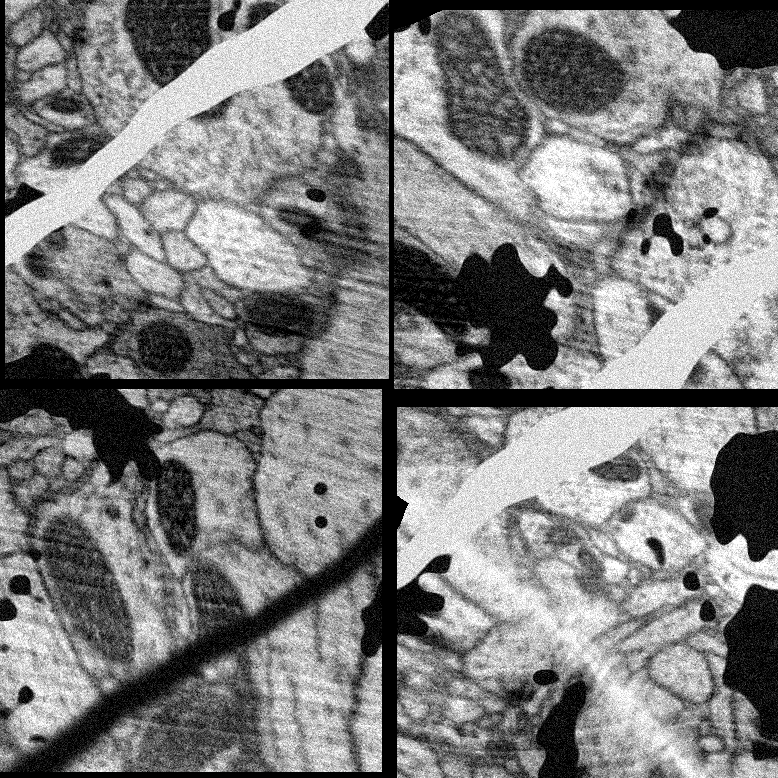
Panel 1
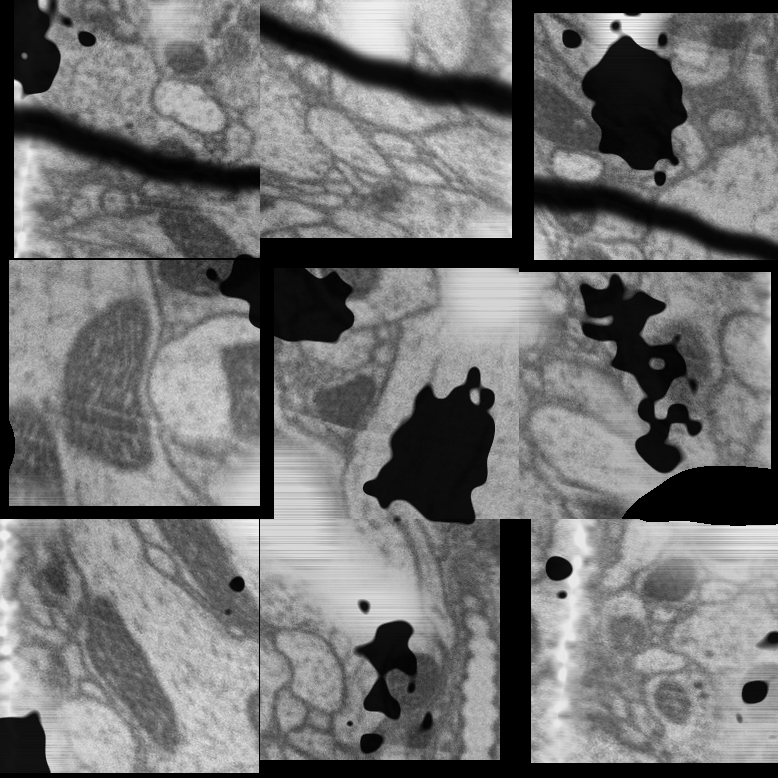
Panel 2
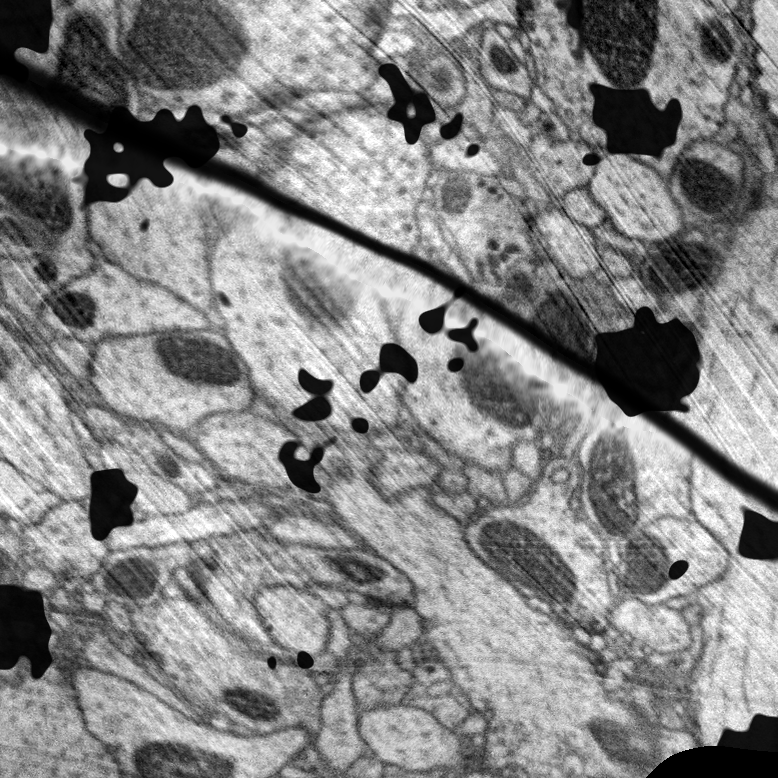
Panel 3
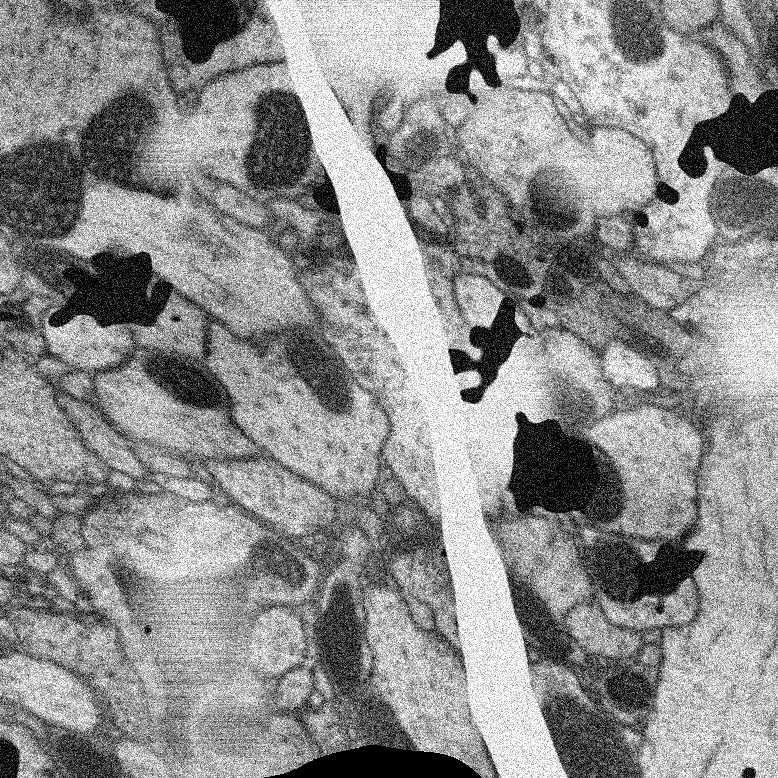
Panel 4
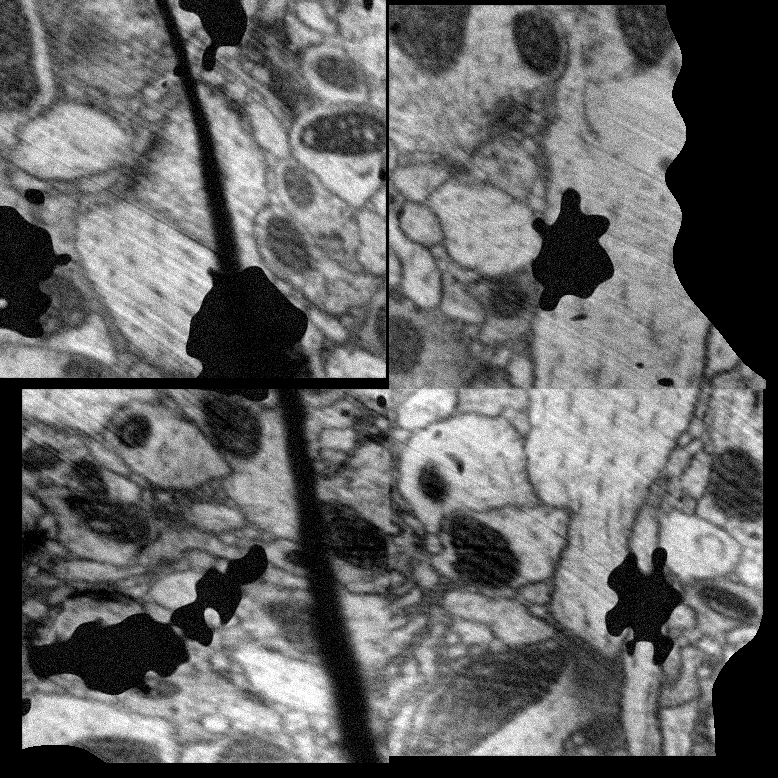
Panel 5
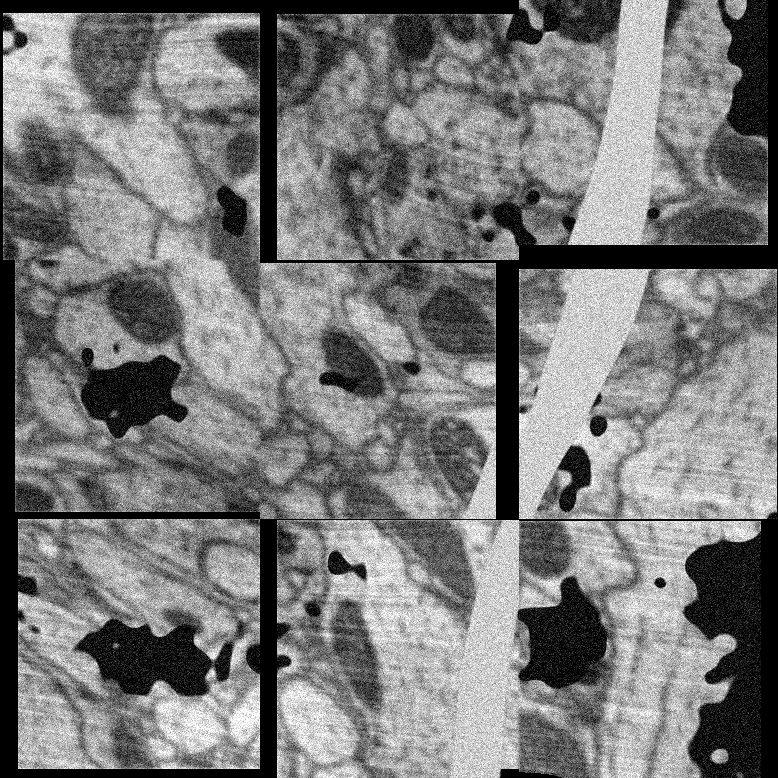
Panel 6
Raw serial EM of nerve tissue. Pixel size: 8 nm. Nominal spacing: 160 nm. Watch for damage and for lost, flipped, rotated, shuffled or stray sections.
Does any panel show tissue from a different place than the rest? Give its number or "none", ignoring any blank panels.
none

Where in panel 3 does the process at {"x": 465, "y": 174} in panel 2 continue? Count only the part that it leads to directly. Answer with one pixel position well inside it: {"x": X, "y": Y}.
{"x": 262, "y": 453}

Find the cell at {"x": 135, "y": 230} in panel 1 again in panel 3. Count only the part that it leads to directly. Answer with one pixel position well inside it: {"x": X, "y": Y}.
{"x": 512, "y": 124}

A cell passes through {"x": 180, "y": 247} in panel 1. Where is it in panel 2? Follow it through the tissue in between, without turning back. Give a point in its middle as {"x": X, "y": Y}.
{"x": 291, "y": 712}

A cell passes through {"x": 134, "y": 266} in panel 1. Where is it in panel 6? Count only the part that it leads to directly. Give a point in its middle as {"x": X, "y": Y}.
{"x": 506, "y": 249}

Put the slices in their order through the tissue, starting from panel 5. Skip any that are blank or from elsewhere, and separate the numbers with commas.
5, 1, 3, 6, 2, 4

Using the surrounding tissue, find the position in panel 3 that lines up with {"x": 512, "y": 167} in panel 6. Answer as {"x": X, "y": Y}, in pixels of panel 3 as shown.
{"x": 559, "y": 178}

